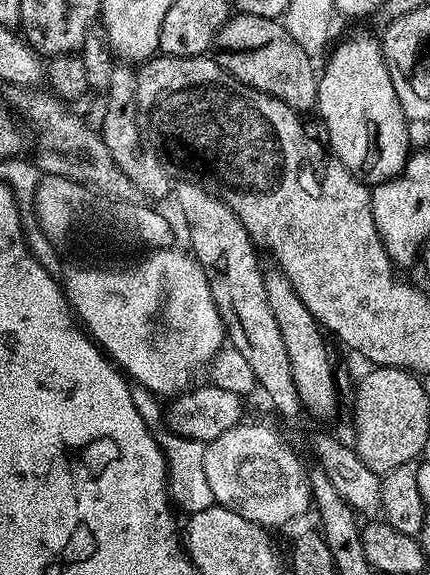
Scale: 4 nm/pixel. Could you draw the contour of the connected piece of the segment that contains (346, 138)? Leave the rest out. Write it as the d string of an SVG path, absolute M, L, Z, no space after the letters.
M349 36L322 67L317 82L316 111L325 119L328 147L338 156L340 167L369 186L395 178L411 155L410 121L401 109L399 94L391 86L387 62L381 53L380 39L373 36Z

